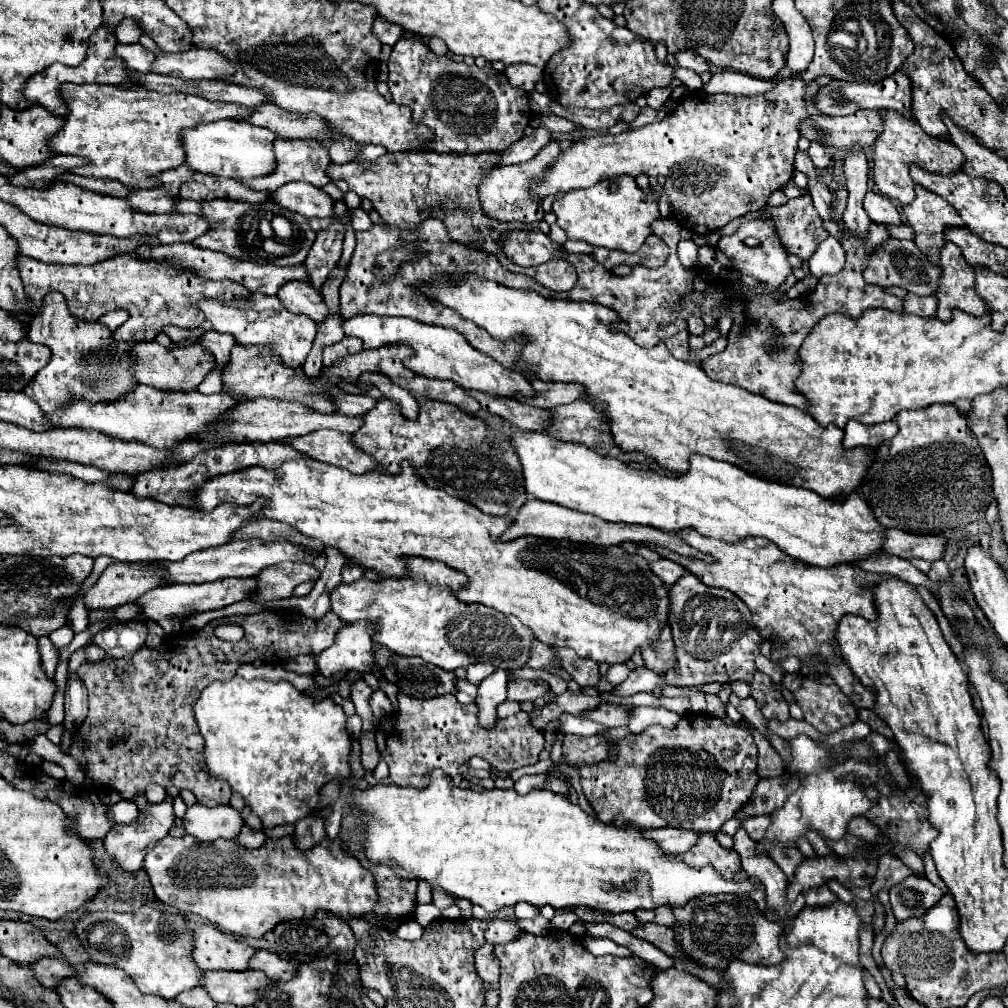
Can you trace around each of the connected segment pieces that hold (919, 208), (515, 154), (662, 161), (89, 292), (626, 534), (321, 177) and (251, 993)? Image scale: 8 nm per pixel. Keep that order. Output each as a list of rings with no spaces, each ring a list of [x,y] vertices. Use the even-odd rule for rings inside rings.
[[[915,184],[915,200],[903,206],[903,216],[915,232],[913,242],[929,260],[933,260],[933,264],[937,264],[939,246],[945,242],[943,230],[947,226],[965,226],[947,200],[921,184]]]
[[[537,128],[535,134],[525,136],[517,142],[511,144],[511,148],[503,150],[503,152],[495,152],[497,156],[497,164],[519,164],[519,162],[527,162],[531,160],[543,146],[547,146],[547,142],[551,140],[551,132],[547,128]]]
[[[787,80],[777,88],[757,96],[731,94],[706,94],[704,90],[689,92],[679,100],[677,108],[653,124],[621,132],[617,136],[609,132],[599,132],[589,138],[573,142],[573,146],[561,150],[557,160],[543,172],[543,178],[535,178],[529,186],[533,200],[543,200],[551,194],[569,192],[573,188],[593,186],[601,178],[609,176],[639,176],[647,174],[651,178],[665,178],[663,192],[671,202],[671,212],[677,224],[695,234],[709,234],[723,228],[733,218],[745,216],[747,212],[757,212],[767,204],[773,190],[783,188],[793,176],[793,156],[797,152],[797,124],[807,116],[805,110],[805,84],[801,80]]]
[[[119,254],[119,256],[111,256],[109,260],[97,262],[93,266],[63,266],[63,264],[41,264],[29,256],[17,256],[17,268],[21,272],[21,280],[25,290],[29,290],[29,298],[43,298],[49,292],[61,292],[67,300],[69,310],[73,312],[73,316],[87,320],[87,322],[95,322],[101,314],[105,314],[107,310],[117,310],[123,308],[129,312],[129,320],[125,322],[125,328],[117,328],[113,330],[111,338],[115,342],[153,342],[155,336],[161,332],[163,326],[179,326],[179,328],[199,328],[199,324],[203,322],[201,312],[197,312],[197,308],[193,308],[193,304],[197,300],[201,300],[201,296],[205,298],[205,282],[197,280],[197,276],[191,274],[183,274],[183,272],[173,272],[173,268],[165,268],[165,264],[149,264],[145,260],[133,260],[133,256],[129,254]]]
[[[529,498],[519,512],[513,516],[511,526],[501,534],[501,542],[511,542],[519,536],[539,536],[539,538],[555,538],[555,540],[573,540],[583,544],[601,544],[601,546],[613,546],[623,542],[651,542],[651,544],[669,544],[673,552],[679,552],[683,556],[691,556],[693,548],[685,544],[681,538],[677,538],[671,532],[663,532],[651,526],[637,526],[637,524],[613,524],[607,520],[599,520],[597,516],[573,512],[571,508],[561,508],[559,504],[545,504],[541,500]]]
[[[275,140],[275,160],[277,166],[271,174],[251,180],[239,180],[253,190],[277,190],[287,182],[309,182],[323,188],[331,182],[325,176],[325,168],[331,162],[325,148],[313,148],[313,144],[301,144],[301,140]]]
[[[205,970],[201,978],[201,988],[215,1002],[233,1002],[237,1006],[255,1004],[261,984],[271,984],[261,970]]]

